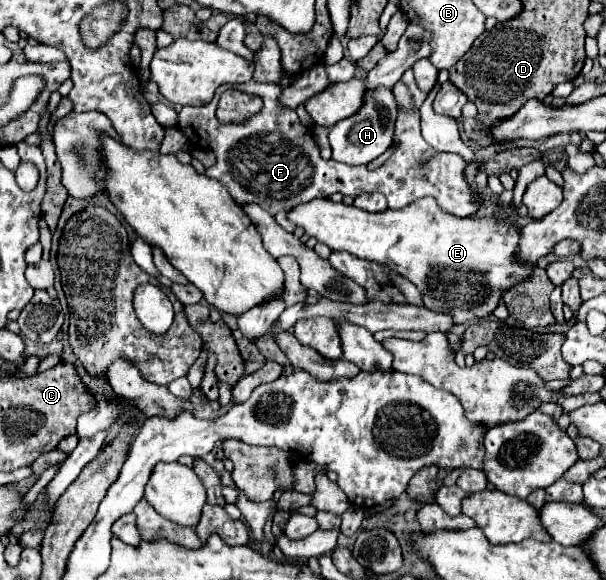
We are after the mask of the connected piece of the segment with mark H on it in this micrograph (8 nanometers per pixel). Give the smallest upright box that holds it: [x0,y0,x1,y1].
[330,88,396,166]

